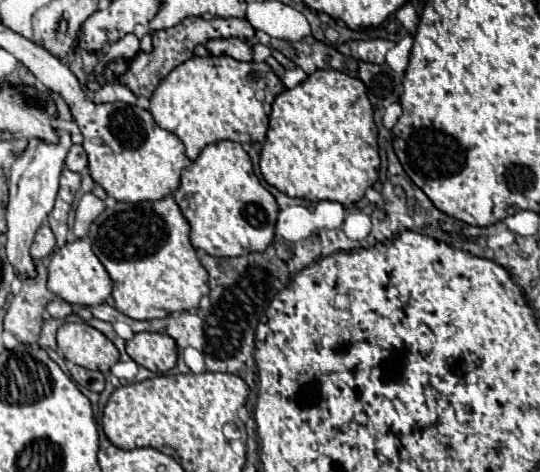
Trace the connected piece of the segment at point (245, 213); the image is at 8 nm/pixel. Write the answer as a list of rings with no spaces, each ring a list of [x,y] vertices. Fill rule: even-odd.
[[[222,140],[206,146],[198,160],[182,172],[182,182],[174,198],[192,226],[192,244],[210,256],[264,252],[274,238],[280,208],[274,196],[260,184],[250,156],[238,142]]]

